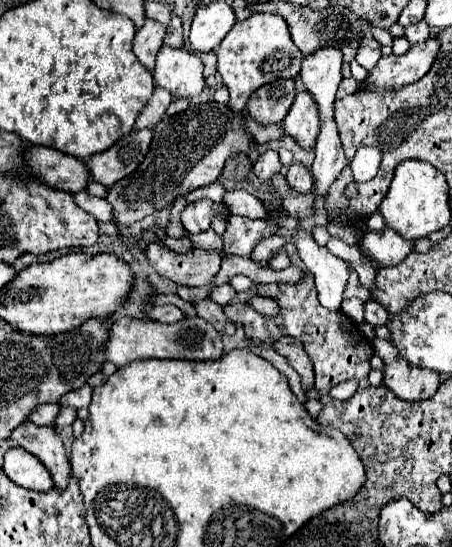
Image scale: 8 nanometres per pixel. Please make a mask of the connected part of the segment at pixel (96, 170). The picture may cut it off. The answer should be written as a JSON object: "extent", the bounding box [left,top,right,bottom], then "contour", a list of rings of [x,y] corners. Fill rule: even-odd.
{"extent":[87,129,151,187],"contour":[[[151,129],[131,131],[129,135],[121,137],[111,149],[89,157],[87,167],[91,179],[105,187],[111,187],[119,179],[127,177],[145,159],[151,137]]]}

